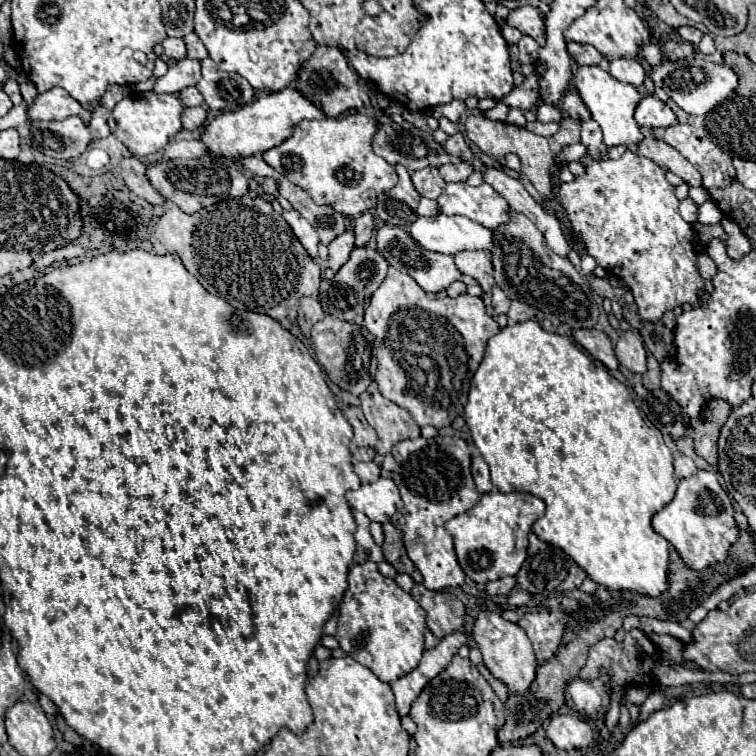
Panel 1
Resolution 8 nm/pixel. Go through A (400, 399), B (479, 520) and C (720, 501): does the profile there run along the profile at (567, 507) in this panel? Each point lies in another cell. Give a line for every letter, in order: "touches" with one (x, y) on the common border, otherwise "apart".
A: touches (476, 369)
B: touches (528, 493)
C: touches (658, 511)

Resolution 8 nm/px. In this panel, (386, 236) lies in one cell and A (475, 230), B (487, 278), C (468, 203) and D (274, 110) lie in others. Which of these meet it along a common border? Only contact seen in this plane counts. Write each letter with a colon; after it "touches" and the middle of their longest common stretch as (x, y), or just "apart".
A: touches (425, 247)
B: touches (456, 266)
C: apart
D: apart

